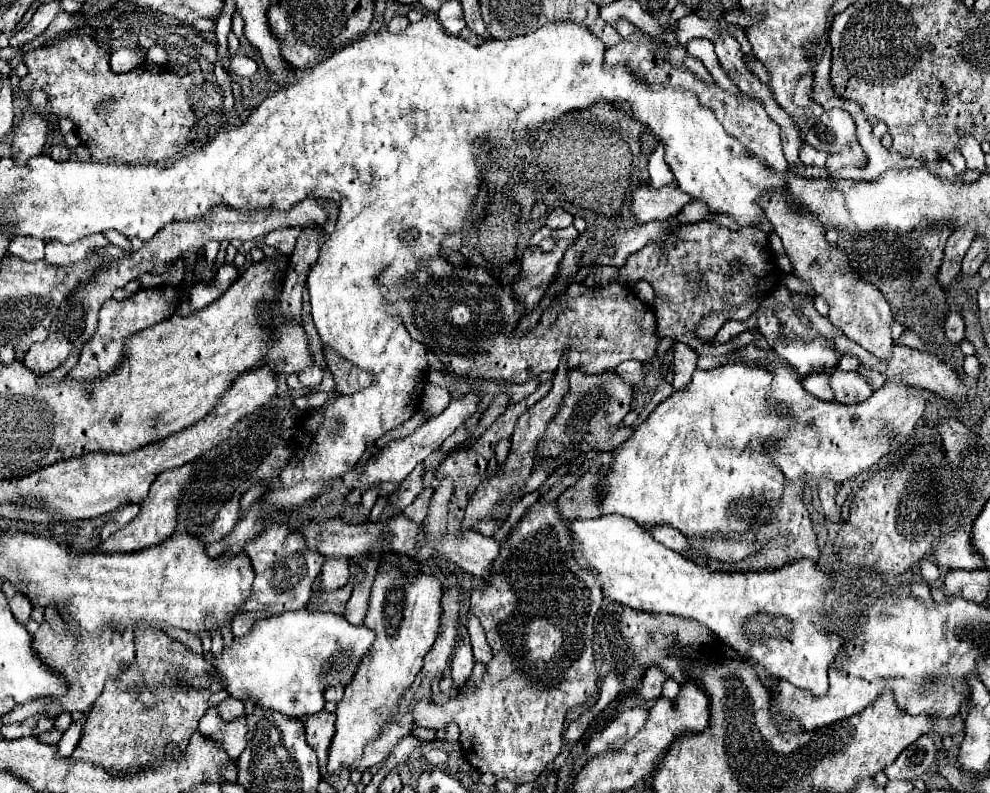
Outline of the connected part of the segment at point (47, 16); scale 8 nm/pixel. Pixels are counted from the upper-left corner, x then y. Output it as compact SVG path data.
M58 1L40 5L38 11L34 13L32 21L30 21L22 31L18 31L18 33L14 33L14 35L10 37L10 47L20 49L24 43L34 41L38 35L42 35L42 33L48 29L48 25L52 23L52 19L54 19L56 13L60 13L60 11L62 11L62 9L60 9Z

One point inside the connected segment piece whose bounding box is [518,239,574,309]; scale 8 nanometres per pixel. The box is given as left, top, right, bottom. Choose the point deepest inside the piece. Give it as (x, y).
(541, 269)

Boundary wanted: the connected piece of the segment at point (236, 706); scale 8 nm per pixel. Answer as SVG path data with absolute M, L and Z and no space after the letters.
M228 697L218 705L218 715L224 721L234 721L234 719L244 715L244 703L238 703L238 699Z

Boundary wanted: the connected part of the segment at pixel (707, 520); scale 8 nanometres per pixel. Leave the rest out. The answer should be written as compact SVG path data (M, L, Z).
M730 363L730 365L722 365L716 369L708 369L708 371L700 371L696 369L692 375L690 385L684 391L676 391L672 397L668 397L666 401L662 401L652 413L650 417L634 431L634 435L624 441L620 447L614 449L614 463L608 467L608 473L602 475L602 511L604 513L618 513L624 517L634 519L640 525L658 525L658 523L668 523L674 529L678 529L680 533L688 535L688 537L702 537L702 535L712 535L712 533L744 533L746 529L750 529L752 523L756 521L766 521L770 517L770 513L766 513L768 505L772 499L778 499L784 491L784 475L772 467L772 463L764 457L762 453L762 445L768 437L782 437L784 431L788 429L788 425L792 423L790 417L782 417L778 415L776 407L772 407L766 399L770 387L770 373L762 371L762 367L758 365L746 365L746 363Z

